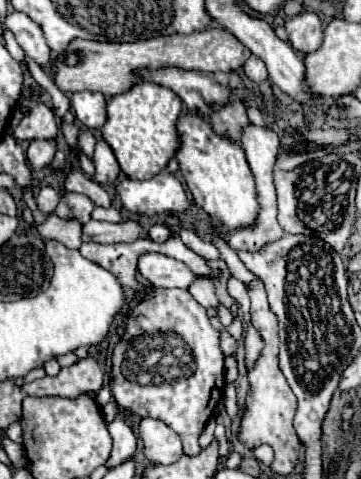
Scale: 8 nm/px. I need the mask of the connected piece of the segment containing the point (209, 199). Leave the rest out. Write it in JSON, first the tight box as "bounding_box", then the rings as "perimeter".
{"bounding_box":[174,110,258,230],"perimeter":[[[188,110],[180,114],[176,130],[180,146],[176,148],[174,158],[178,160],[180,172],[194,196],[194,202],[228,228],[236,230],[252,226],[258,212],[258,202],[256,202],[254,178],[250,174],[250,166],[246,162],[246,154],[240,142],[214,132],[210,122],[202,114]]]}

